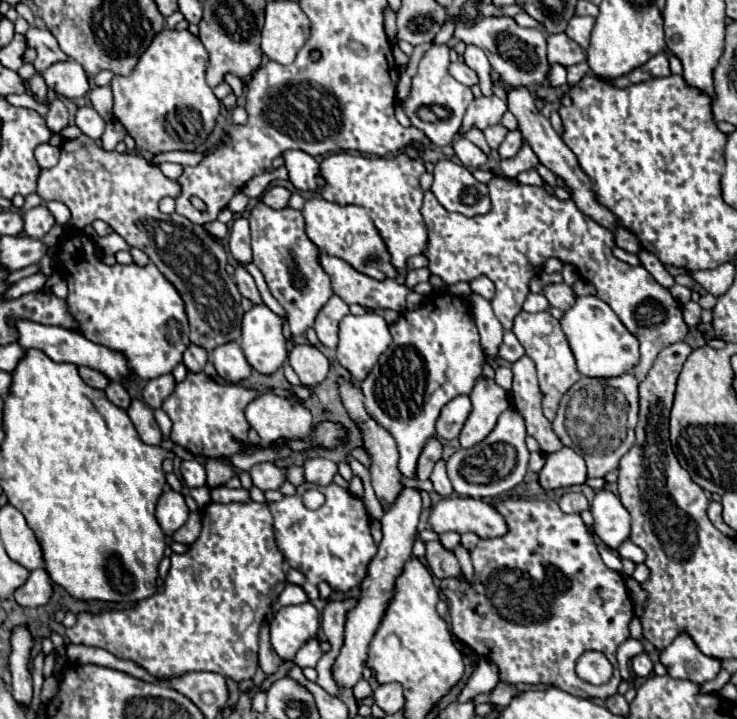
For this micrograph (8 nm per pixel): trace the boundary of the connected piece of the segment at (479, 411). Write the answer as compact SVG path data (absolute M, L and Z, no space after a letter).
M477 379L469 397L473 409L459 435L459 443L464 449L481 443L497 425L499 415L511 405L507 391L491 379Z

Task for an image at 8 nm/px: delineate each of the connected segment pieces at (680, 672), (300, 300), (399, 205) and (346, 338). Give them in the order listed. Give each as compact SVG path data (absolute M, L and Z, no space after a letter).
M685 633L661 651L661 663L671 677L689 679L693 683L711 681L721 669L721 661L703 655Z
M257 203L249 213L251 225L251 245L253 245L253 263L265 275L271 295L283 305L289 315L291 335L303 335L307 327L313 325L315 315L333 295L331 279L317 263L319 249L305 235L305 221L301 211L295 209L271 209L263 203Z
M348 152L329 154L321 161L321 175L327 181L321 189L321 197L339 205L363 207L373 219L381 239L385 241L391 255L391 263L397 269L407 269L407 259L423 253L427 243L427 229L419 213L423 201L419 177L423 171L423 161L411 159L405 153L399 153L395 157L349 155Z
M367 311L365 315L345 315L341 319L339 325L339 345L337 345L337 361L351 373L353 379L363 381L367 377L367 373L373 369L373 365L377 363L379 355L389 347L391 343L391 333L387 327L387 321L375 313L375 311Z

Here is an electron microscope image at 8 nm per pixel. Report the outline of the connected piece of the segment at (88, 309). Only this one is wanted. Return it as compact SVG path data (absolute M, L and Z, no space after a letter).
M71 233L69 239L61 245L57 259L69 285L69 295L65 299L67 311L77 321L77 331L83 337L107 349L123 353L127 357L127 363L131 365L131 373L143 381L151 381L173 371L173 367L183 359L185 347L189 345L189 325L183 299L153 263L149 263L147 267L139 267L135 263L107 265L103 263L97 245L85 233Z

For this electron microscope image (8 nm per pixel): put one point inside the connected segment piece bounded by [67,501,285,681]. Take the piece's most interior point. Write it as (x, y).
(193, 625)

